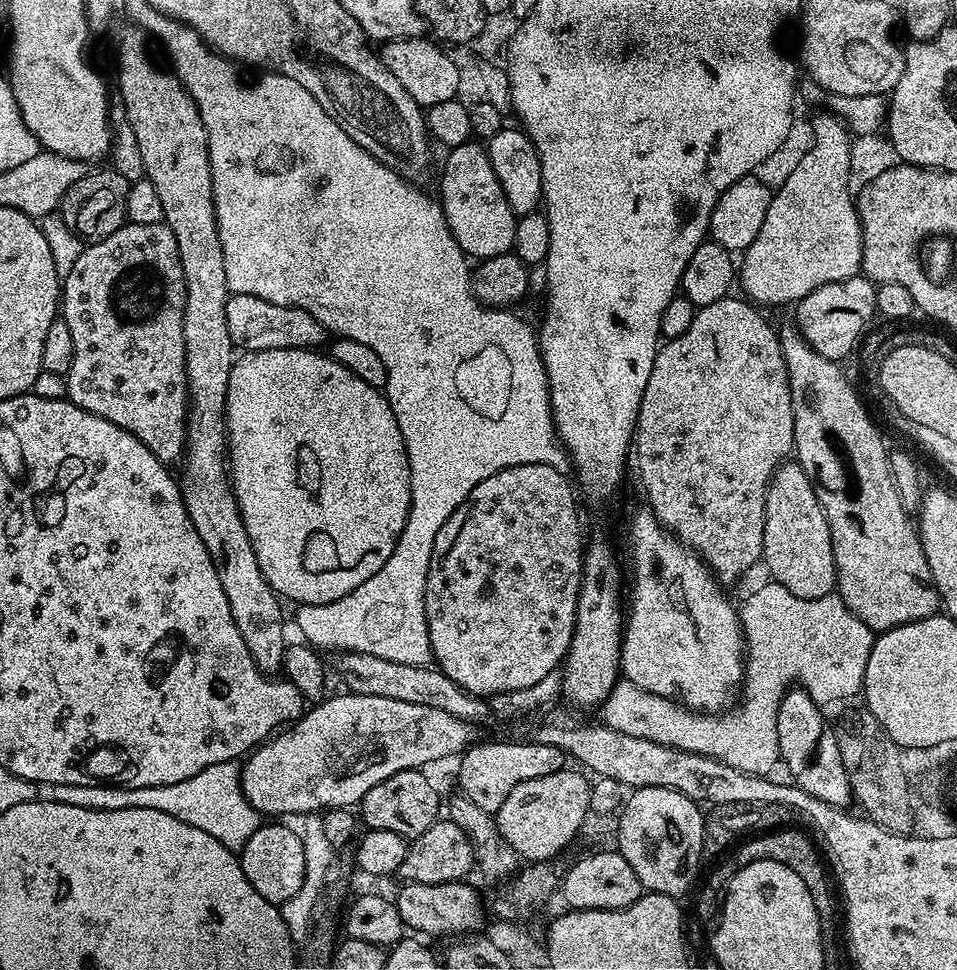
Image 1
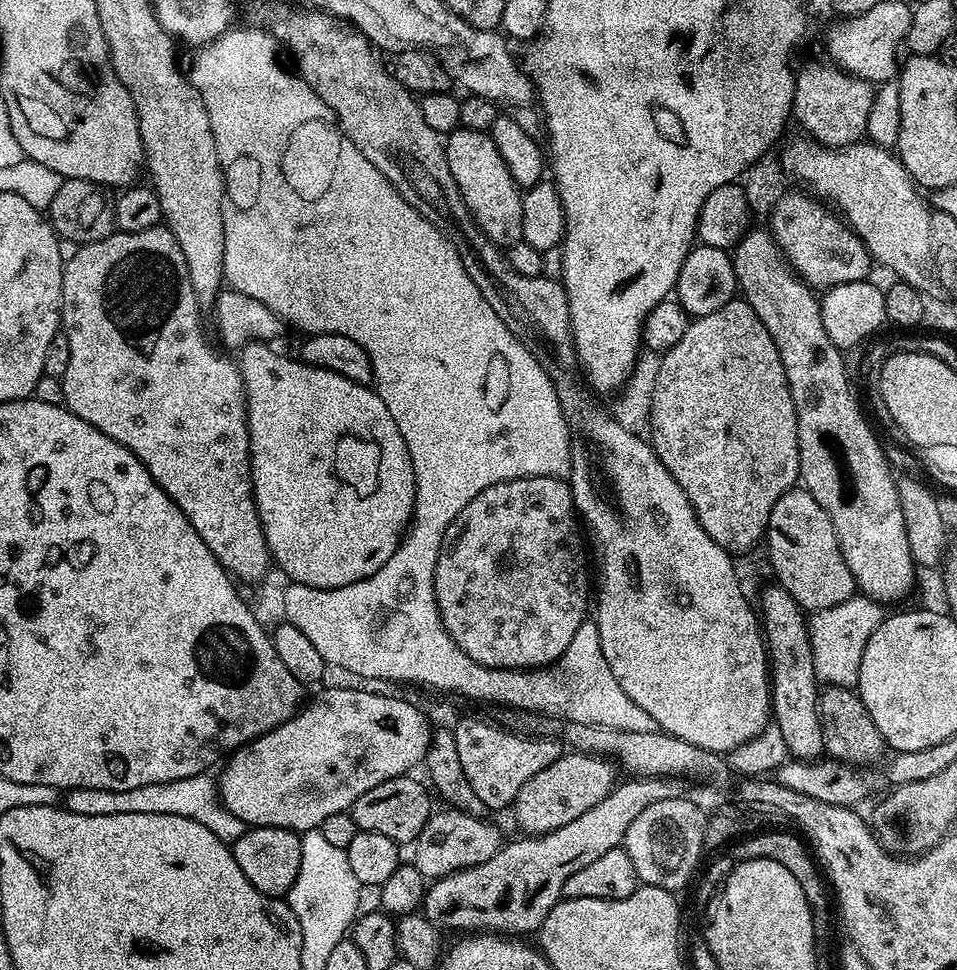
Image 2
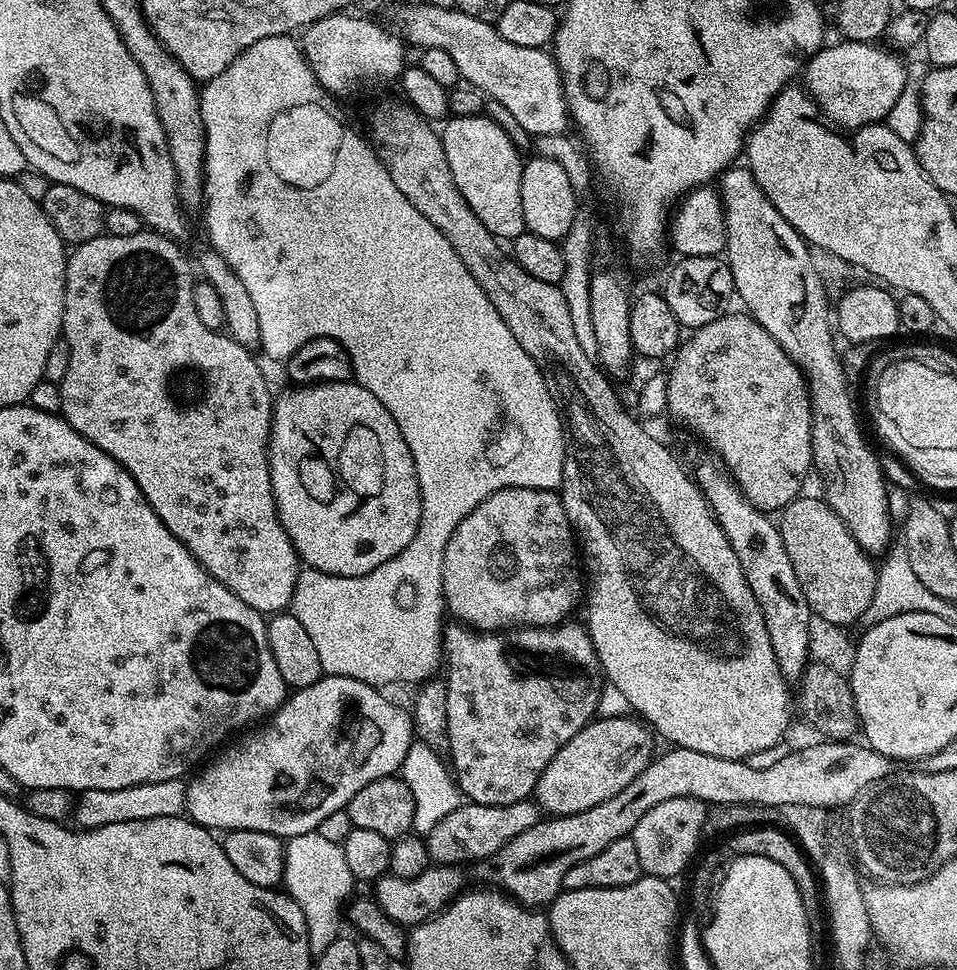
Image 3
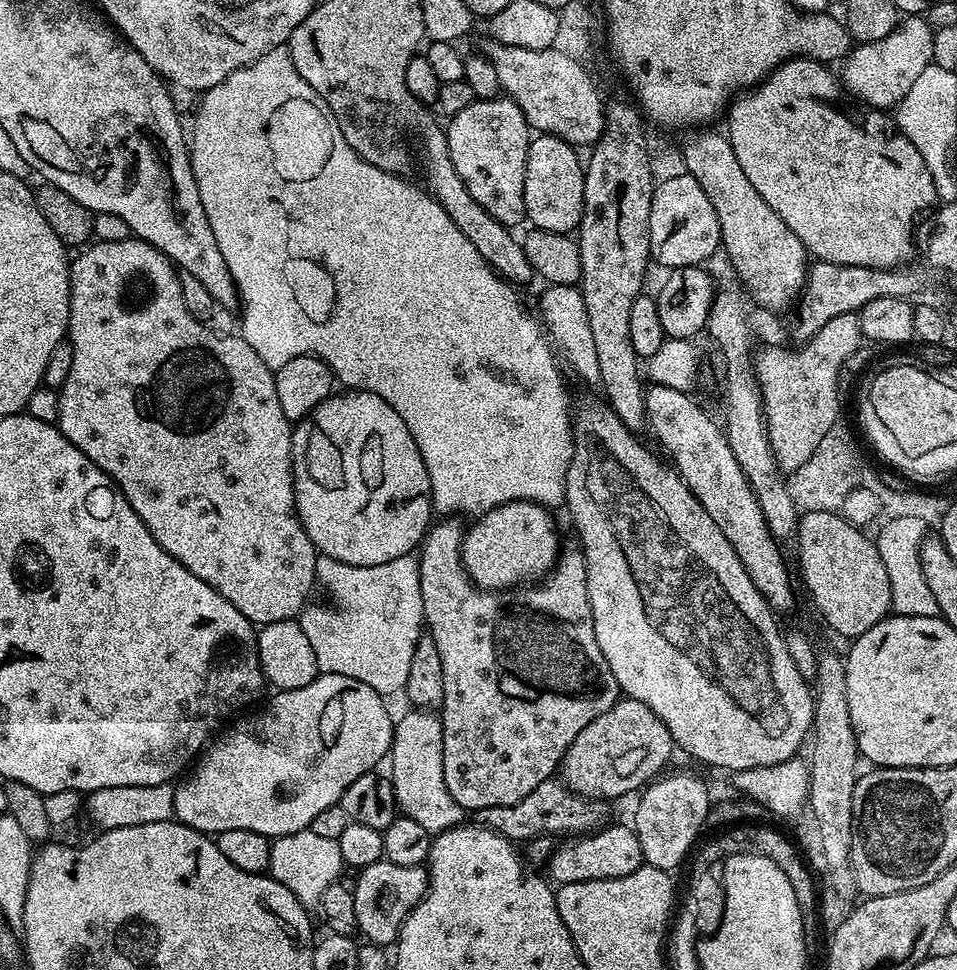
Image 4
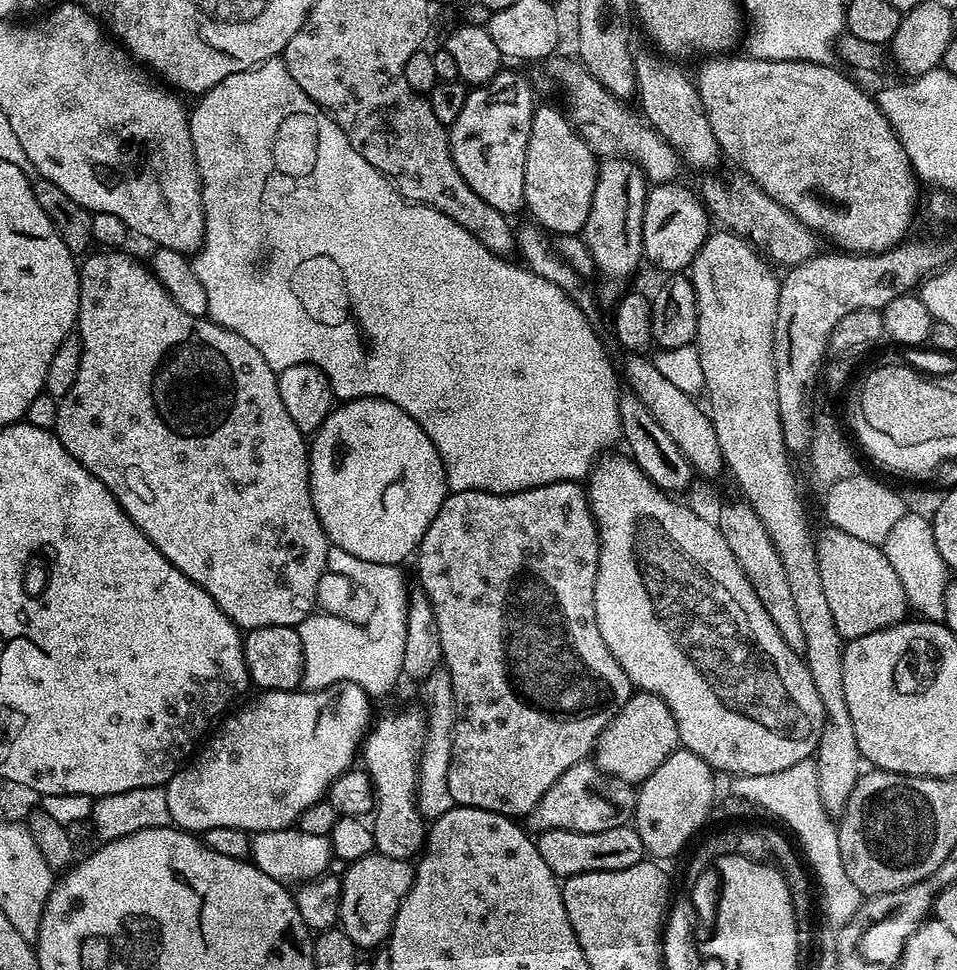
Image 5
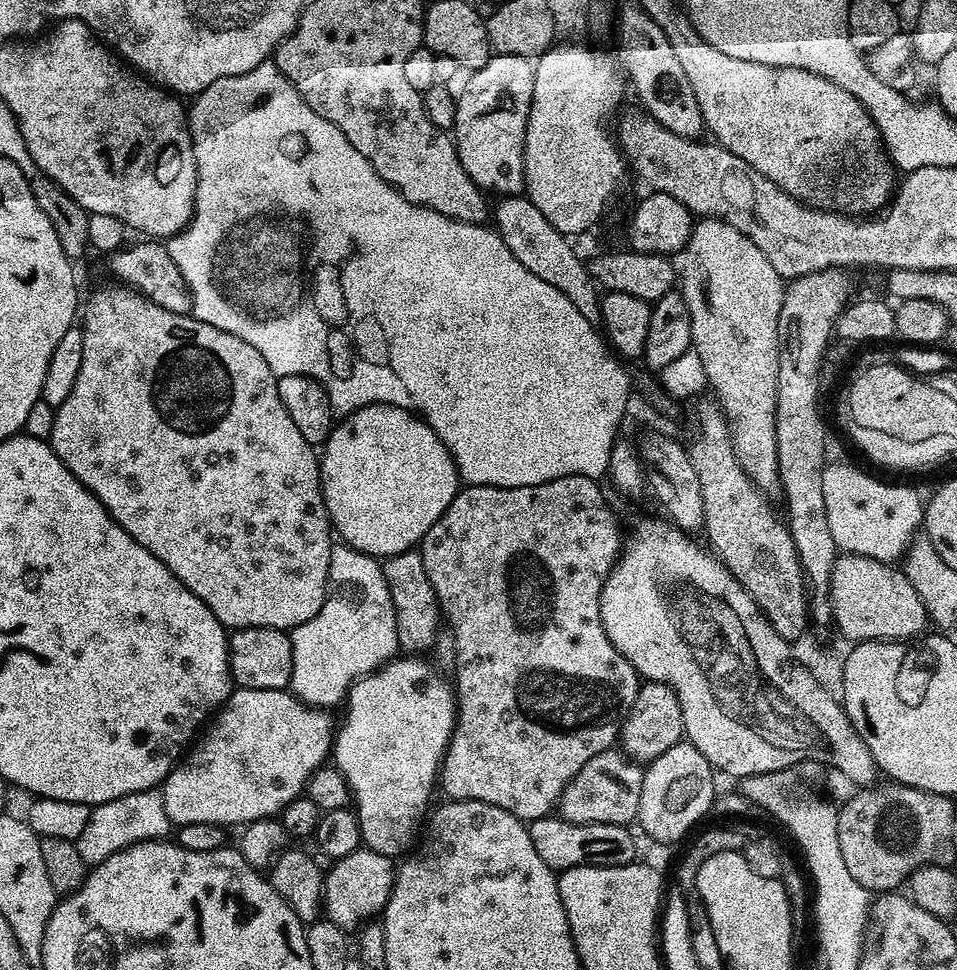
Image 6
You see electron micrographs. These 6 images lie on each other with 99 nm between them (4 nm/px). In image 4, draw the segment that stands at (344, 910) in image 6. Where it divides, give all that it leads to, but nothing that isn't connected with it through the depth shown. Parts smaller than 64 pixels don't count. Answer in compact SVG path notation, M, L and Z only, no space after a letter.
M382 859L355 873L356 884L351 885L354 914L359 935L367 943L381 946L395 945L402 922L428 893L428 870L424 866L394 866Z

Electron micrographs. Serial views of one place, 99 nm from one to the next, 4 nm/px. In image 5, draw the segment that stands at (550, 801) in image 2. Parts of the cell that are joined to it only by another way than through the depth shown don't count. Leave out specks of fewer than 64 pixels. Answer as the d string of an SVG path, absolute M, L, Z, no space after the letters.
M636 690L606 730L602 730L594 749L594 763L606 774L636 786L654 774L654 770L658 770L658 766L680 747L678 726L674 714L670 714L670 706L666 706L661 696Z

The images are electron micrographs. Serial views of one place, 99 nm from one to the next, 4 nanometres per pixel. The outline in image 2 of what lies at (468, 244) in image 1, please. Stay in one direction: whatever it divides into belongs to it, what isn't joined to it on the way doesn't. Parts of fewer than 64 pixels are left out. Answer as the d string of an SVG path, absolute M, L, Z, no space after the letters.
M458 127L447 133L444 140L446 162L450 162L450 174L454 174L454 182L472 216L473 222L497 246L511 246L522 241L522 195L514 178L510 178L510 170L506 170L506 162L502 162L502 154L498 154L498 146L494 146L491 135L487 132Z

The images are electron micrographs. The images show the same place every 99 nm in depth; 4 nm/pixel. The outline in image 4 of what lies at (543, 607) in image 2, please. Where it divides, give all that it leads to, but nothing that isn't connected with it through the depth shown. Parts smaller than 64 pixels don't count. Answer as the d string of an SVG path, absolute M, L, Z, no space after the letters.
M515 500L499 504L479 517L473 523L476 525L465 531L460 547L460 557L470 579L480 588L512 590L547 573L560 559L562 551L556 520L548 512L551 511L545 505Z

